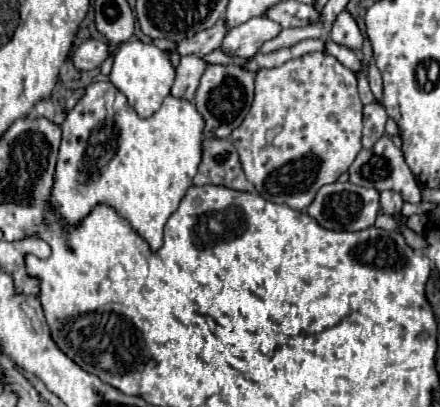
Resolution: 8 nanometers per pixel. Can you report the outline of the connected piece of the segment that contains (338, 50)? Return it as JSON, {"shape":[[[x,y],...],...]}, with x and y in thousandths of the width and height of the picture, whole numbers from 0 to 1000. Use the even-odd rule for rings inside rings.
{"shape":[[[741,101],[741,120],[750,135],[759,135],[782,165],[791,165],[795,174],[805,174],[809,184],[818,174],[827,174],[827,160],[823,160],[823,145],[818,135],[809,135],[805,125],[786,125],[786,115],[768,115],[759,101]]]}

